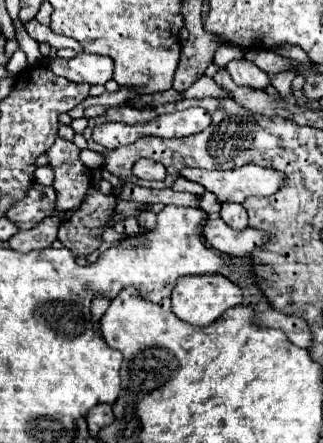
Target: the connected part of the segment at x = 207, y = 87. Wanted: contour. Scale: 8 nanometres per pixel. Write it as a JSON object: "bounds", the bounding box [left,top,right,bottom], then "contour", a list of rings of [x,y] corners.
{"bounds":[182,76,230,98],"contour":[[[208,76],[198,78],[190,88],[186,88],[182,92],[182,98],[208,98],[208,96],[212,96],[212,98],[226,98],[230,94],[224,92],[220,86],[216,86],[216,82],[212,78],[208,78]]]}

